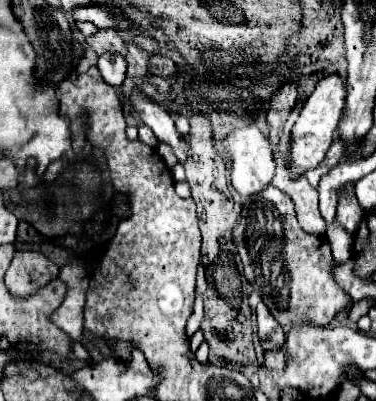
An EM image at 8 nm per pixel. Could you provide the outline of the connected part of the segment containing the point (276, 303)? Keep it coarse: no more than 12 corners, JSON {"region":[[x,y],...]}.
{"region":[[271,184],[233,242],[281,326],[349,308],[327,238]]}

